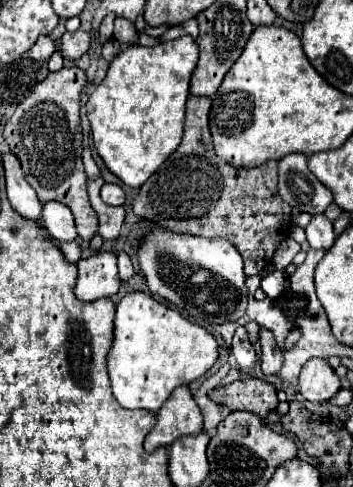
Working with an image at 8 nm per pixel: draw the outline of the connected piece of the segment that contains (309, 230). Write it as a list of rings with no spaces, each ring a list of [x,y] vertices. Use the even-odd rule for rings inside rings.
[[[313,215],[309,225],[305,227],[305,233],[307,233],[307,243],[311,249],[327,251],[335,241],[333,223],[325,215]]]

